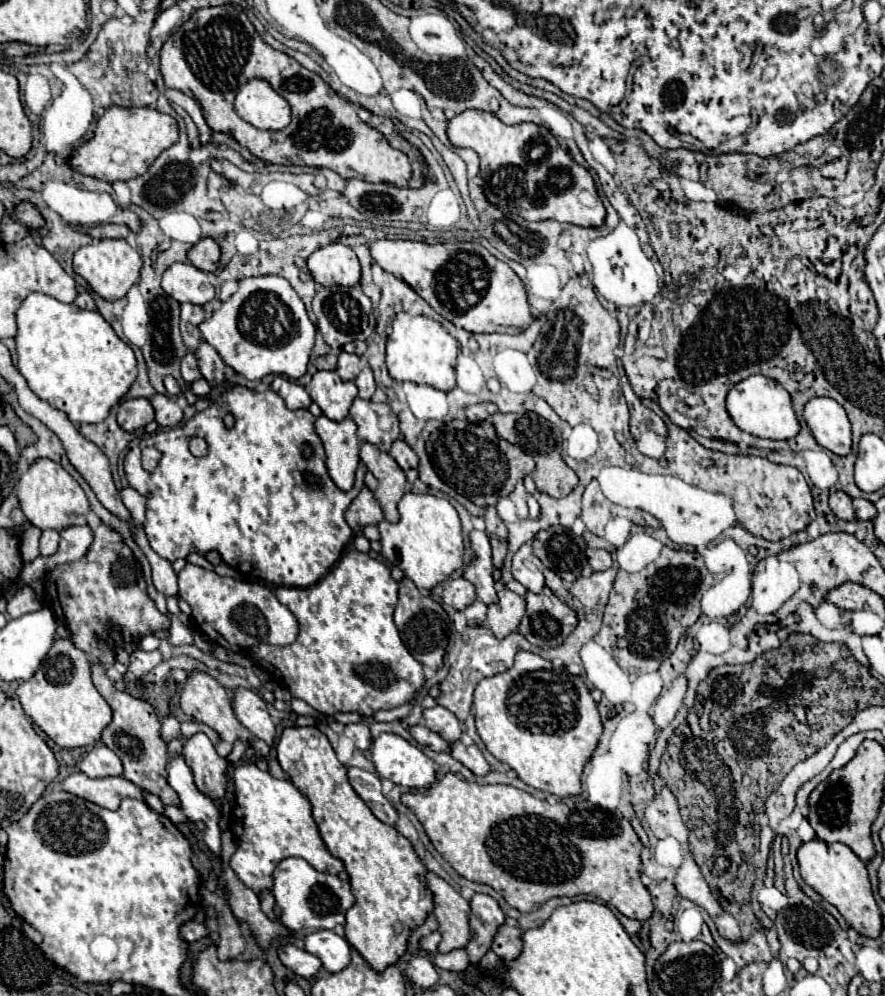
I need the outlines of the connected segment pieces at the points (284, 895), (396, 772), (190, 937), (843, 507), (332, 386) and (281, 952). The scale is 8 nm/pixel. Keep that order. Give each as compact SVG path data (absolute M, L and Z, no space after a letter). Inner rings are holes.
M286 858L276 866L272 896L280 908L278 922L294 932L300 932L302 928L332 930L334 926L344 924L344 914L356 902L348 880L340 880L328 872L322 874L304 858Z
M380 734L372 742L372 762L380 778L406 788L430 786L436 776L436 764L420 748L396 734Z
M186 922L180 928L180 938L186 940L186 942L196 942L196 940L200 940L206 934L208 934L206 932L206 926L204 924L198 924L198 922Z
M830 490L830 510L842 520L854 520L852 498L840 490Z
M316 372L306 390L310 398L320 406L324 416L336 422L348 418L352 400L358 394L354 382L342 382L336 372Z
M284 944L278 948L278 956L282 960L282 964L292 970L294 974L306 978L306 980L314 980L320 970L322 970L322 962L320 958L316 958L314 954L302 950L302 948L296 948L292 944Z

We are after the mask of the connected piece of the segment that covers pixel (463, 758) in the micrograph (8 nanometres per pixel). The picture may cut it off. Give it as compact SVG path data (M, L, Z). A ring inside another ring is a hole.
M454 742L454 744L450 744L450 754L458 762L462 762L470 772L474 772L476 776L486 776L490 772L490 766L484 760L484 756L482 756L482 752L478 750L476 744L464 746L462 742Z

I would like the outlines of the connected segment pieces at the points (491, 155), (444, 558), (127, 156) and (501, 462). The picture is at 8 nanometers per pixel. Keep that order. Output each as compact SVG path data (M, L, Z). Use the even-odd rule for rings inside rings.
M464 110L462 114L456 114L452 120L448 120L446 134L454 146L472 148L480 156L480 178L484 180L482 186L486 190L484 194L502 212L512 212L532 222L548 220L548 218L576 226L600 226L604 222L606 210L602 200L598 198L592 176L588 174L586 168L576 164L566 150L556 146L556 138L548 128L538 124L506 126L492 112Z
M406 492L398 502L400 520L396 524L382 520L380 530L380 554L394 566L398 566L406 578L410 578L420 592L432 590L436 584L444 582L454 570L462 566L462 530L460 518L454 506L446 498L436 498L432 494Z
M106 108L96 122L94 136L74 150L70 166L86 176L94 176L104 182L130 180L144 174L160 152L170 148L178 140L178 124L172 116L160 114L154 108Z
M466 418L452 420L430 434L426 452L440 480L482 508L496 506L502 496L514 490L518 480L534 470L534 460L518 446L500 438L490 422L472 424Z

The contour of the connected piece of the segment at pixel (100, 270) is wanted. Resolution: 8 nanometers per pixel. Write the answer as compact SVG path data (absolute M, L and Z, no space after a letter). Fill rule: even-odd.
M94 240L74 254L74 272L82 276L90 284L90 288L108 302L124 298L128 290L140 280L140 270L142 258L138 250L134 250L124 240Z

